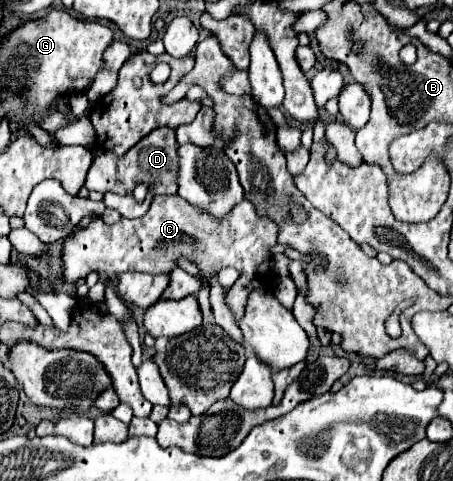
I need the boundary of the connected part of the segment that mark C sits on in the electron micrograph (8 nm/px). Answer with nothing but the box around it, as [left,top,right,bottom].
[60,194,278,320]

